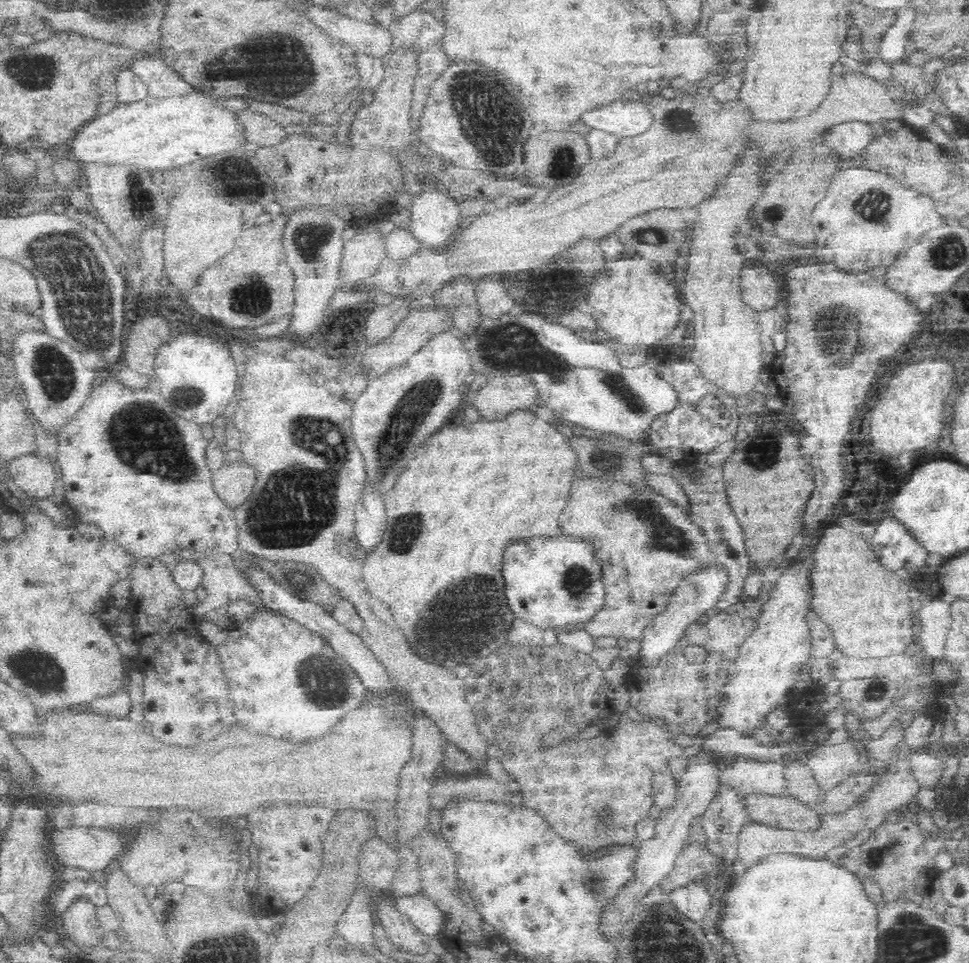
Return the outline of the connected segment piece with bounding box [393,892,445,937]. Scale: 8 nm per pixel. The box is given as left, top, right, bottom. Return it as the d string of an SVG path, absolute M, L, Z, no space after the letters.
M420 892L411 895L394 897L395 909L410 919L420 932L434 937L444 922L443 912Z

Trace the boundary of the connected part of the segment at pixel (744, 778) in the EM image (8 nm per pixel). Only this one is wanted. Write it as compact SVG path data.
M738 757L732 765L723 768L720 784L736 786L742 794L782 794L782 788L786 788L786 778L782 776L786 768L786 762L762 762Z

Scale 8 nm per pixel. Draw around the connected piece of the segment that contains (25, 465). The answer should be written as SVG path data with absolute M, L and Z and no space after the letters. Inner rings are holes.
M34 454L22 455L9 466L11 481L35 499L47 499L54 492L58 474L50 461Z

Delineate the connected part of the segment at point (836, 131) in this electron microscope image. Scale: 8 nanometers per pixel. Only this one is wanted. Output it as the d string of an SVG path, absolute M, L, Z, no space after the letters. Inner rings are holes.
M844 122L844 124L832 126L824 134L824 146L832 148L844 160L844 158L858 156L862 152L862 148L866 148L866 144L870 144L870 138L872 138L872 132L866 124Z

